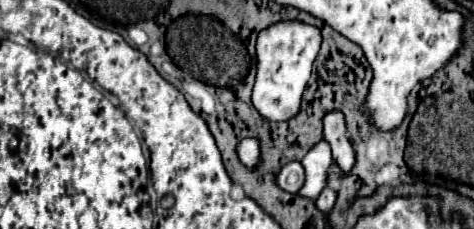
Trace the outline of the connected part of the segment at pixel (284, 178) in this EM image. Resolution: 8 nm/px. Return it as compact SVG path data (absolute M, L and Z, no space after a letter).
M291 161L277 173L277 185L293 195L297 195L299 189L303 187L303 179L305 179L305 169L297 161Z

